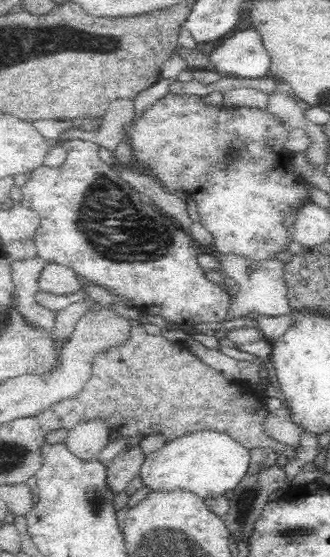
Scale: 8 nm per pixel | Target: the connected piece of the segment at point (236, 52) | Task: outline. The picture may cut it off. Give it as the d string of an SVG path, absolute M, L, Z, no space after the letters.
M249 27L224 38L207 55L206 68L240 78L270 75L271 60L262 46L258 31Z

